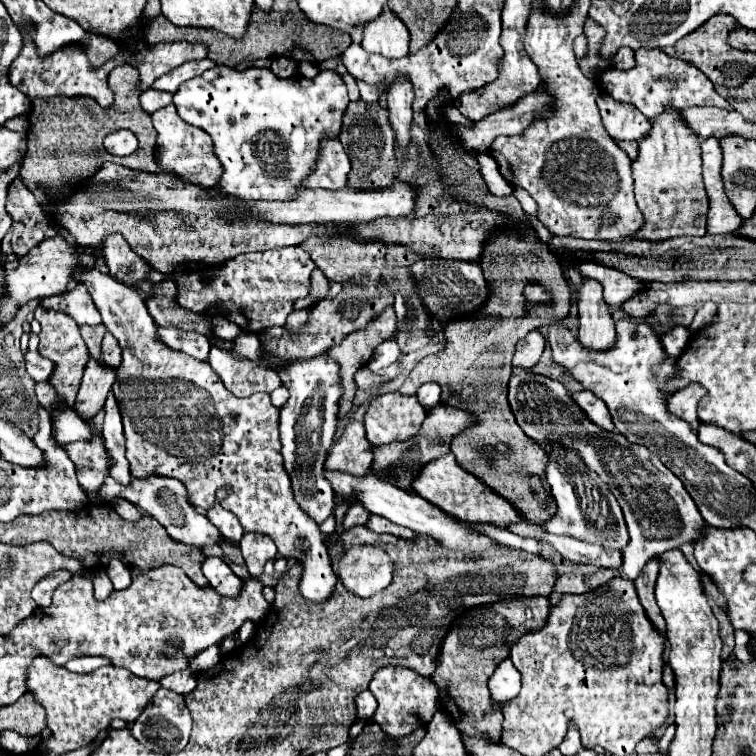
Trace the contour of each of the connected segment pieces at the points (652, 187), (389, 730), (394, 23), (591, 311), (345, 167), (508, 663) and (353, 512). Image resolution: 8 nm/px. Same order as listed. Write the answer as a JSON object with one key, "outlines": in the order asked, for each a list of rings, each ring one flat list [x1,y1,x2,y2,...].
{"outlines":[[[665,109,661,115,655,117,651,133,639,143,639,155,633,161,633,179,635,179,635,199,643,213,645,223,641,229,637,229,633,239,669,239,679,235,697,235,703,237,707,233,707,195,703,187,703,175,701,175,701,147,699,139,695,139,693,133,687,133,687,127,683,121,679,121,677,109]],[[399,667,379,669,379,673,375,673,375,677,369,683,369,691,375,695,379,703,373,721,377,721,381,729,395,739,411,735,415,729,427,725,435,715,435,711,439,709,439,697,437,697,439,693,435,685,431,685,427,677,419,677,409,669,399,669]],[[385,9,379,21,367,25,361,47,387,59,401,59,409,53,409,31,391,9]],[[597,281,583,283,583,289,579,295,579,343,585,349,591,349,595,353,605,353,615,347,617,333,615,333,615,321,609,313,607,303,603,301,601,287]],[[323,139,315,163,315,171,303,181,303,187,311,189,341,189,347,183,347,173,351,169,349,157,339,139]],[[503,659,495,667,495,673,489,677,489,689,493,701,499,707,511,697,515,697,515,693,519,693,519,671,515,669,511,659]],[[359,503,359,505,353,505,347,513,347,521,343,521,343,525,347,525,347,529,351,529,353,525,365,525,365,521,371,519,371,513]]]}

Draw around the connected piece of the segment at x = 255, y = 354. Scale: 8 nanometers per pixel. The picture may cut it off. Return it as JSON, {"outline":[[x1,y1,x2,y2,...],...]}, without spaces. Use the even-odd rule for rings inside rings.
{"outline":[[243,331,233,345,235,353,239,353,239,357,251,357,251,361,259,361,259,337,255,333,247,333]]}

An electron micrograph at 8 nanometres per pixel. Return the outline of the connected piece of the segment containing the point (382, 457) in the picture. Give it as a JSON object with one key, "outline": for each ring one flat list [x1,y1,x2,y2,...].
{"outline":[[437,405,433,409,429,409,425,421,421,423,421,429,415,437,411,437,409,441,403,443,389,443,389,445,373,445,373,475,379,481,389,481,397,487,405,487,411,489,413,493,413,481,419,475,419,471,423,469,425,463,449,453,449,445,453,435,459,435,463,429,467,429,471,425,471,415,461,411,461,409,451,409,451,407,443,407]]}

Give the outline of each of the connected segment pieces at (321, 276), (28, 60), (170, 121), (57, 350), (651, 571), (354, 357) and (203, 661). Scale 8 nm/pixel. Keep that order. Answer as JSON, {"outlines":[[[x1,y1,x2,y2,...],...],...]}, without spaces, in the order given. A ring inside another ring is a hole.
{"outlines":[[[313,269,311,273,311,289,309,289,309,295,311,297,317,297,317,295,325,295,329,291,329,281,325,277,325,273,321,269]],[[23,35,21,53,11,63,11,69,9,69,9,83,13,87,17,87,21,93,25,93,29,101,41,99,41,97,55,97,55,95,67,95,67,97,89,95,89,97,95,97,99,101,99,105,107,107,113,101,111,91,107,89,107,75,109,75,111,69,115,69,119,65,127,65,131,59,133,57,127,55,127,49,119,47,117,55,111,61,103,63,101,67,93,67,87,53,85,53,85,49,83,49,83,45,77,45,77,43,63,45,55,53,41,59,33,39,29,35]],[[167,105,159,111,153,113,153,127,157,131,157,141,155,141,155,163,167,171,179,177,181,181,201,185,201,187,215,187,223,175,223,165,213,153,211,147,211,137,187,121,183,121,175,109,175,105]],[[37,307,35,309,35,319,41,323,41,345,39,345,39,353,47,359,51,359,55,363,55,369,49,377,51,387,55,389,57,397,69,405,75,411,75,399,77,399,77,391,79,391,79,383,81,383,81,375,89,357,89,351,83,343,83,337,79,333,79,325,65,313,53,311,53,309,45,309,45,307]],[[653,557,651,561,647,561,647,565,643,567,643,571,639,573,639,577,635,579,635,589,639,595,641,605,645,607,647,617,651,617,651,623,665,633,665,619,659,611,659,605,655,601,655,581,657,581,657,573,659,573,659,561,657,557]],[[385,307,379,315,375,315,375,317,367,323,367,327,351,333,351,335,347,335,339,345,333,345,333,347,327,349,325,357,337,361,337,365,339,365,339,375,341,375,341,385,343,385,343,387,341,387,343,393,341,393,341,399,339,399,339,419,345,419,345,417,347,417,347,413,349,413,349,409,351,409,351,403,353,403,353,397,355,397,355,391,357,391,357,389,355,389,353,375,355,375,359,367,367,365,367,362,371,359,375,351,375,347,377,347,381,341,393,337,393,331,395,331,395,309,393,309,393,307]],[[211,645,203,653,199,653,199,657,195,657,195,661,191,661,191,671,195,671,195,673,207,671,207,669,215,667,219,661,221,661,221,649,217,645]]]}

